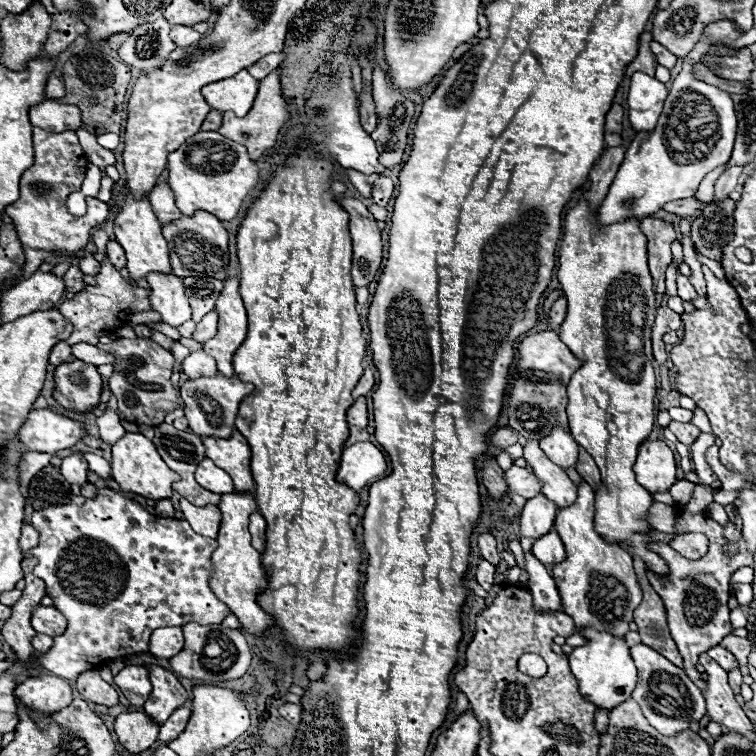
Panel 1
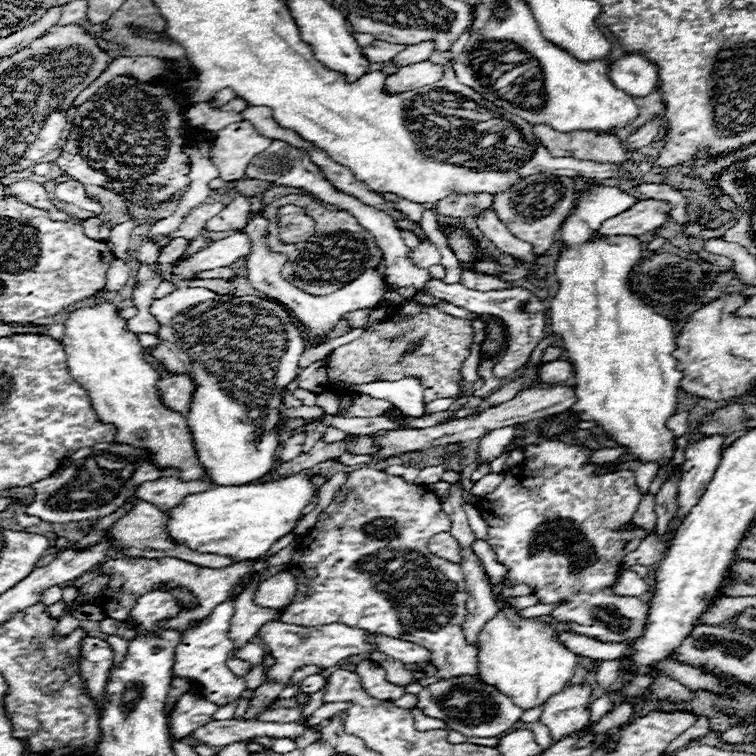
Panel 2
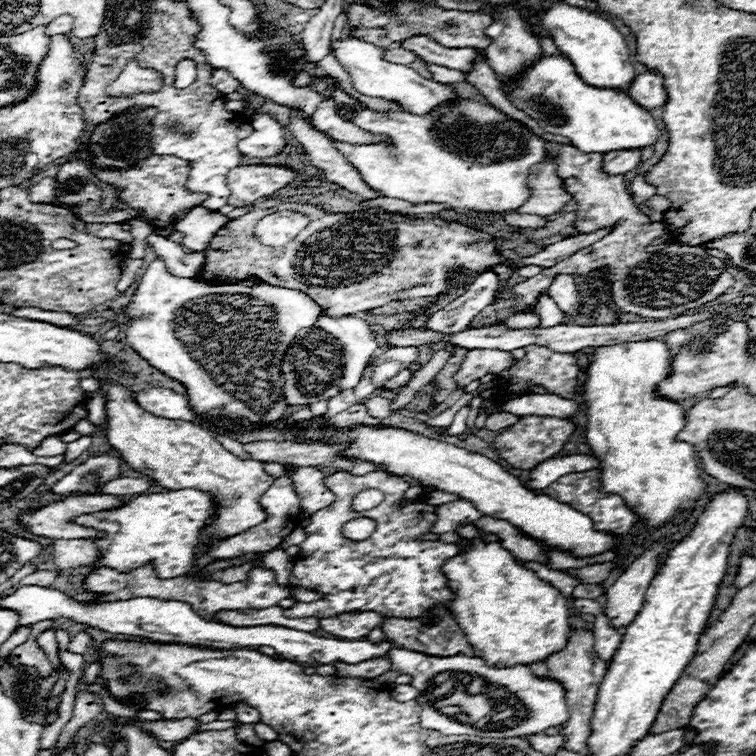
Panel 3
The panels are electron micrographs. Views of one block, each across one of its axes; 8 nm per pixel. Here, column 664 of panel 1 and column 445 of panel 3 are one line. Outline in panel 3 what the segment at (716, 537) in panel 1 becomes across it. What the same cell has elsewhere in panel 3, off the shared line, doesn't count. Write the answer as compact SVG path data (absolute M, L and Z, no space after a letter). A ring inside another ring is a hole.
M384 470L370 472L364 476L354 476L350 472L336 472L324 480L326 488L334 492L336 500L312 514L312 522L304 528L306 540L300 544L300 554L294 558L294 568L290 574L290 584L322 592L324 596L314 602L296 602L284 608L288 618L330 618L342 612L378 612L390 618L420 618L426 610L436 604L450 606L456 598L448 578L442 572L442 564L458 554L456 544L426 542L420 536L430 534L436 522L438 506L424 504L420 500L400 506L404 492L410 484L402 476L392 476ZM366 488L376 488L384 492L384 502L368 512L354 512L350 504L354 496ZM354 518L372 518L376 530L368 540L348 540L342 534L342 526ZM376 586L376 592L354 592Z

